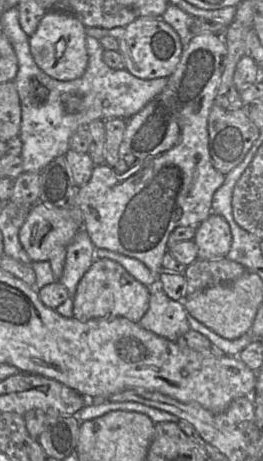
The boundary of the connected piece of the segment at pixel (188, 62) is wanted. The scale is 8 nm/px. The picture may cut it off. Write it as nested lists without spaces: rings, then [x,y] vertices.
[[[211,33],[192,35],[184,47],[180,61],[175,71],[168,78],[168,83],[163,91],[151,100],[142,110],[127,120],[123,140],[119,147],[119,158],[124,158],[125,155],[131,155],[137,160],[137,163],[135,164],[134,162],[134,166],[125,174],[118,174],[114,168],[107,164],[95,166],[88,183],[79,188],[76,203],[82,214],[82,229],[87,232],[96,249],[107,249],[138,259],[144,263],[154,275],[159,275],[161,271],[164,271],[162,269],[162,260],[164,255],[168,252],[168,238],[172,231],[177,227],[197,227],[213,214],[213,195],[223,185],[225,175],[219,172],[212,164],[209,151],[208,116],[211,108],[215,104],[215,98],[224,71],[226,54],[227,48],[223,37]]]

